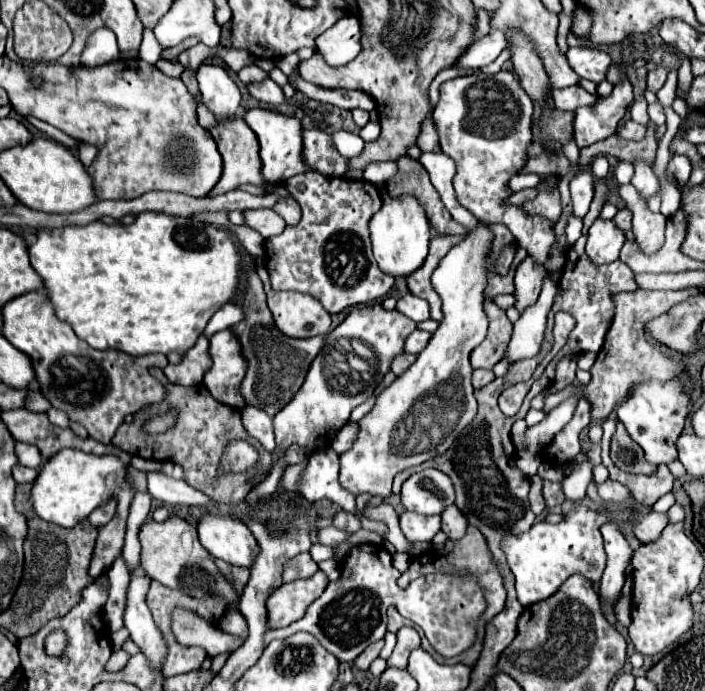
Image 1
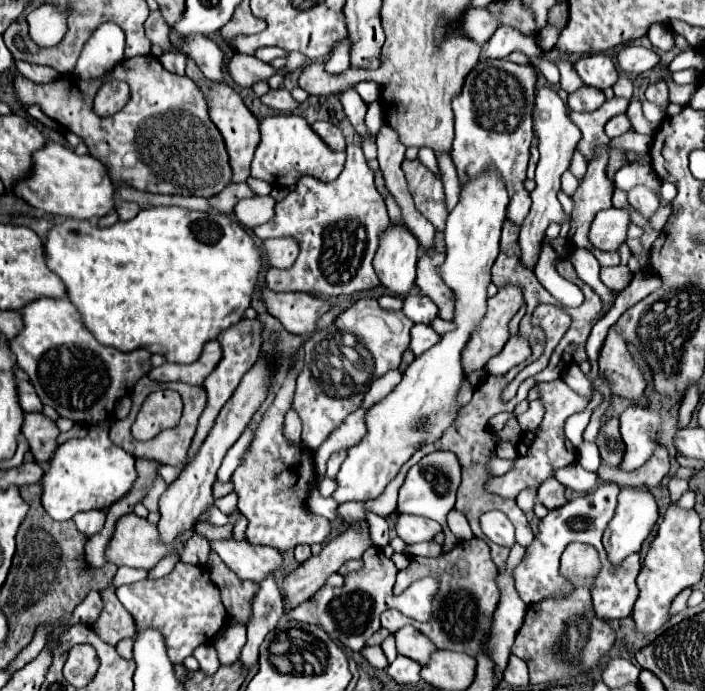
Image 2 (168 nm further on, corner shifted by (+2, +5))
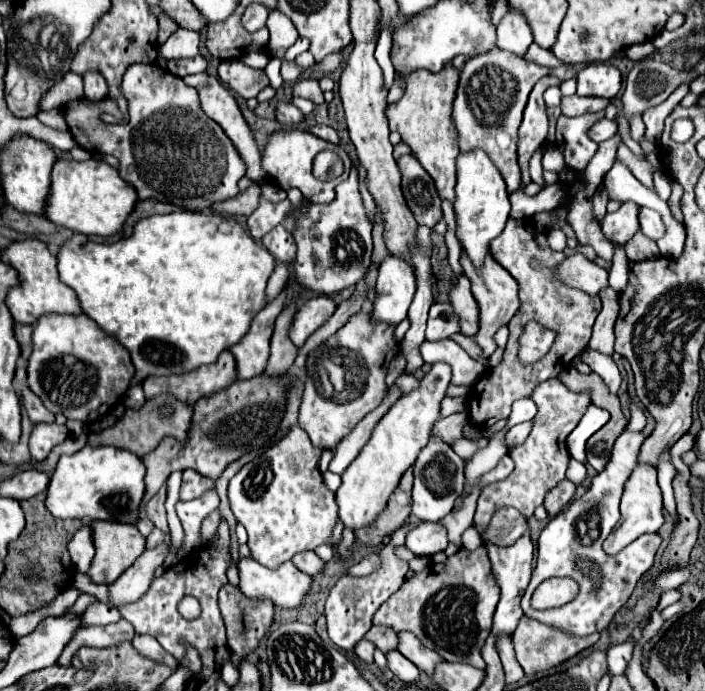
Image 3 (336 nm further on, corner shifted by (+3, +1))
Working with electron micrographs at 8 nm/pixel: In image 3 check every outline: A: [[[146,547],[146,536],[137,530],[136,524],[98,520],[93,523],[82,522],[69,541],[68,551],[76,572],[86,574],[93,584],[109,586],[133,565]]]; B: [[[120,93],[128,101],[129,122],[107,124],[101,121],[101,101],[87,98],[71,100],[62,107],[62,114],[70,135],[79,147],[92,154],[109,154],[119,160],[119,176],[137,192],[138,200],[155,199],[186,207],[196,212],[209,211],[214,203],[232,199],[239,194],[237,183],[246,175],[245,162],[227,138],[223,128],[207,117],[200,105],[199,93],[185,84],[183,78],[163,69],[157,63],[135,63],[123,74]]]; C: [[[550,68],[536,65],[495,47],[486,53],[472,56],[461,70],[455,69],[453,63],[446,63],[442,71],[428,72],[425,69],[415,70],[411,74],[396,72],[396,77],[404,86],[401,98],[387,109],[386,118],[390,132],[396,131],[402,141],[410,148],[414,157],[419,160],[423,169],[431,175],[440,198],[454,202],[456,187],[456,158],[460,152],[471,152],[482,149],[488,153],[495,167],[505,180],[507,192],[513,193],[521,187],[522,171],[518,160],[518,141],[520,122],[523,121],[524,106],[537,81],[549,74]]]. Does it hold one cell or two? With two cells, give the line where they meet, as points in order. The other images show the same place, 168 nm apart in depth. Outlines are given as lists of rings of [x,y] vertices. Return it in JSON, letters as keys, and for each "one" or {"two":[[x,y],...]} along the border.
{"A":{"two":[[90,523],[95,551],[86,574]]},"B":"one","C":{"two":[[460,70],[451,109],[455,142],[460,151]]}}

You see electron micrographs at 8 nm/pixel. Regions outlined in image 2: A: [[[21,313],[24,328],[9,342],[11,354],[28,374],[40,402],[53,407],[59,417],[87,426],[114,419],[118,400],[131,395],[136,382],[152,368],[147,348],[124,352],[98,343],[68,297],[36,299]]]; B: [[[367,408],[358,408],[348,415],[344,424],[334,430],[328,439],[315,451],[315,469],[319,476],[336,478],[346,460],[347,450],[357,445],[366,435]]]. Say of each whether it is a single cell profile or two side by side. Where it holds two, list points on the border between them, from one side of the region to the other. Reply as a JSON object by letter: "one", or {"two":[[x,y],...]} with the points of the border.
{"A":"one","B":{"two":[[347,449],[336,450],[327,459],[325,474]]}}

